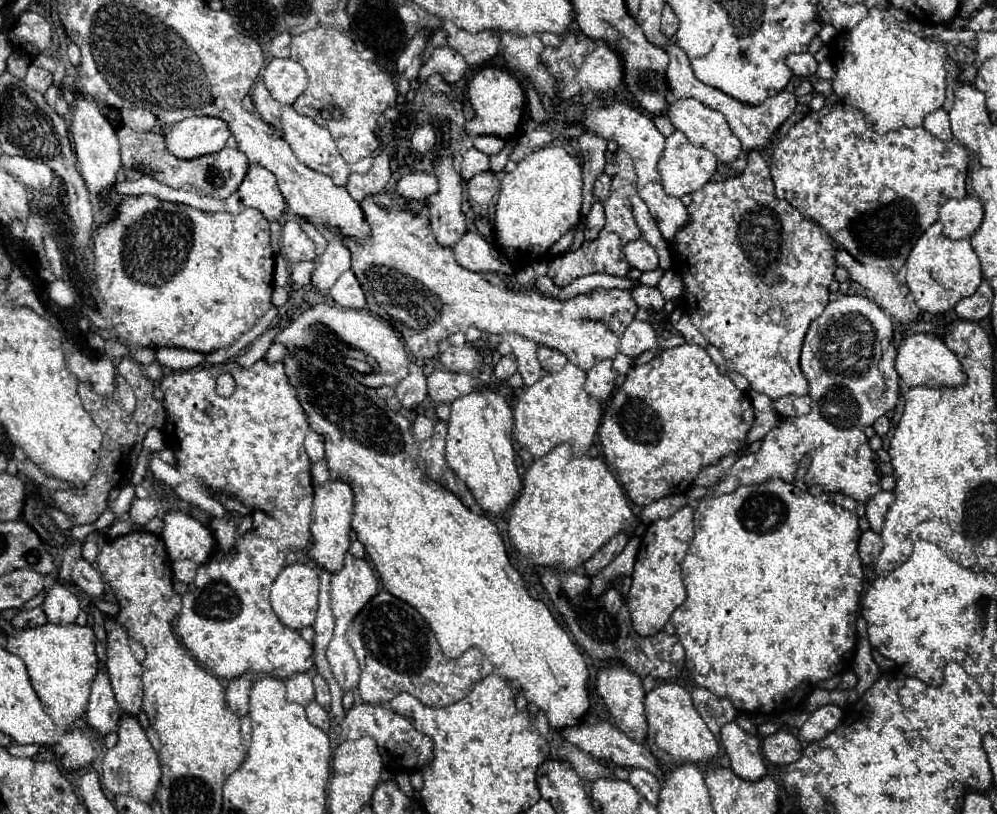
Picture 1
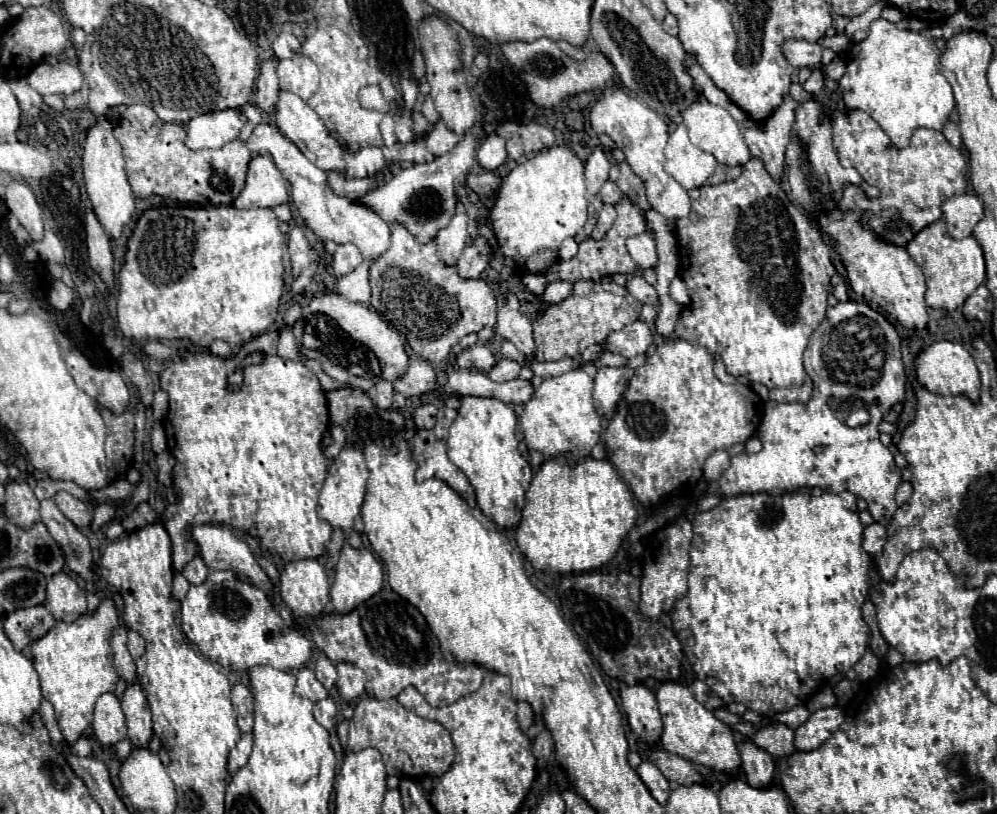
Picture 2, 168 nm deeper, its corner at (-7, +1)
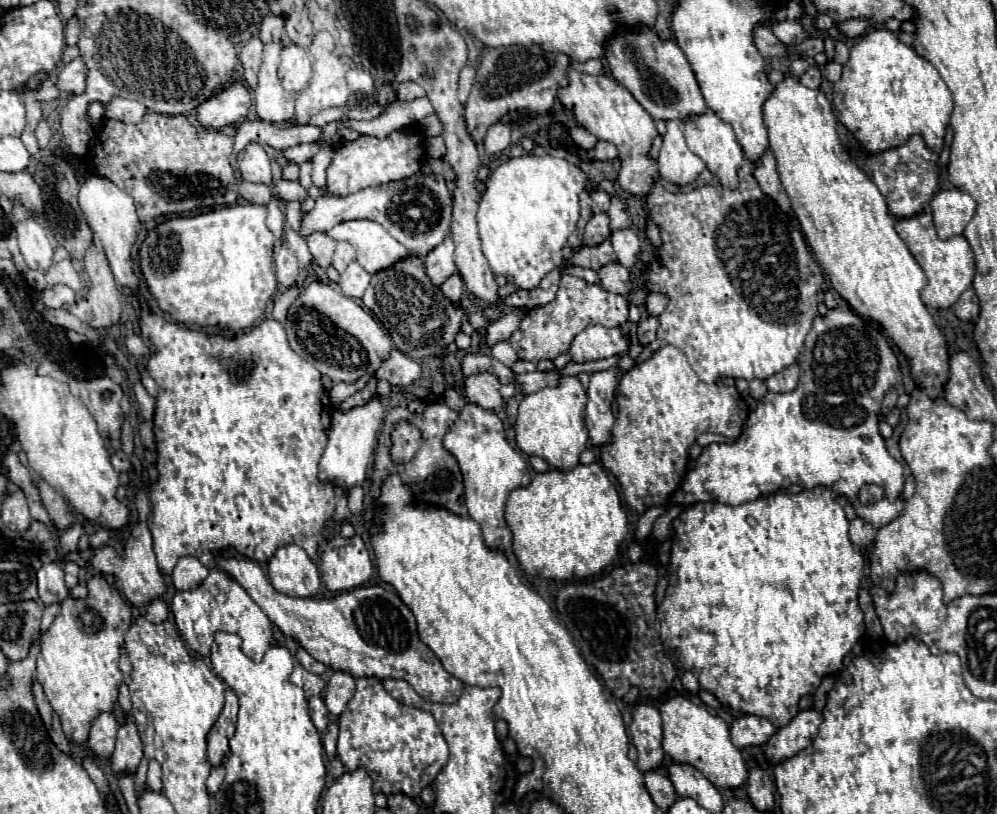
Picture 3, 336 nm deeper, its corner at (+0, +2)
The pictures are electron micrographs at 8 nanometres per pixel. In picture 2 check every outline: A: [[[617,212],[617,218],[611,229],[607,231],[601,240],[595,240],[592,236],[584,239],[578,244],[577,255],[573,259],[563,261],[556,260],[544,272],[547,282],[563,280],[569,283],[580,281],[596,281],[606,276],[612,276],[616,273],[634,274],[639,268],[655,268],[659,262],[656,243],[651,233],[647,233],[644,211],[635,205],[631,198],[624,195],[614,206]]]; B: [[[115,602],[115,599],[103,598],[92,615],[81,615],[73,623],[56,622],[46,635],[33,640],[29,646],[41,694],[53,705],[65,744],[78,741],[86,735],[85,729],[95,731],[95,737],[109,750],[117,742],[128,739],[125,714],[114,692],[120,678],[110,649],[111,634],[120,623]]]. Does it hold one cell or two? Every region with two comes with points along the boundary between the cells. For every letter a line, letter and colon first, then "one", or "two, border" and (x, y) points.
A: two, border (644, 231), (634, 234), (625, 242), (628, 254), (638, 266)
B: two, border (113, 692), (104, 692), (94, 703), (90, 729)

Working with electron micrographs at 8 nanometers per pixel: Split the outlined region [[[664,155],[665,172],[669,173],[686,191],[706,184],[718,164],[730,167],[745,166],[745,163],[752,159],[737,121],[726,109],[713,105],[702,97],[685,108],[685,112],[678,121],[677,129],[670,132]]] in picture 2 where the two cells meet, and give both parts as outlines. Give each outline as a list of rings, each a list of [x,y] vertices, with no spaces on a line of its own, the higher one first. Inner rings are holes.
[[[701,97],[685,108],[680,121],[687,127],[691,143],[714,155],[718,164],[729,165],[730,167],[745,166],[745,163],[752,159],[740,125],[723,107],[713,105]]]
[[[680,120],[677,129],[670,132],[664,155],[665,172],[686,191],[706,184],[718,166],[714,155],[691,143],[688,129]]]

